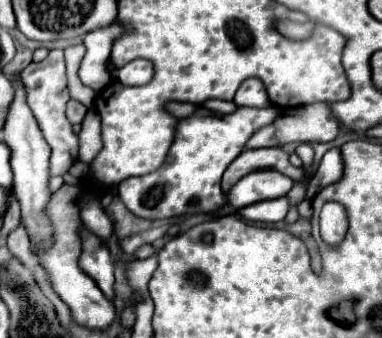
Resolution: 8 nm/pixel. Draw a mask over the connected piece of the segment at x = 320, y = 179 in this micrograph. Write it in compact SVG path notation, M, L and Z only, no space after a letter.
M327 152L320 161L313 177L310 180L310 200L312 200L324 187L337 183L343 174L343 161L341 154Z

